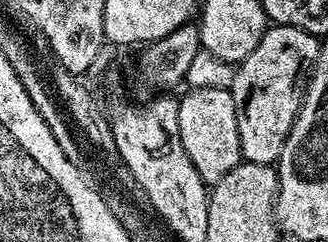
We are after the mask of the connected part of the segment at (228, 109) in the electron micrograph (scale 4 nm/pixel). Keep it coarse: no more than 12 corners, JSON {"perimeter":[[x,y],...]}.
{"perimeter":[[229,89],[178,99],[182,149],[202,181],[242,161]]}

